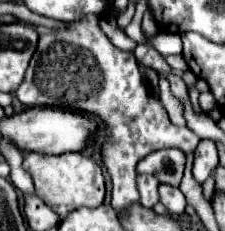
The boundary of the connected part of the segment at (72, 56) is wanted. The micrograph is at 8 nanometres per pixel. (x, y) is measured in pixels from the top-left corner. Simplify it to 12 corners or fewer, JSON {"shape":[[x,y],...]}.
{"shape":[[86,16],[42,34],[16,96],[94,114],[112,208],[138,160],[194,152],[134,54]]}

